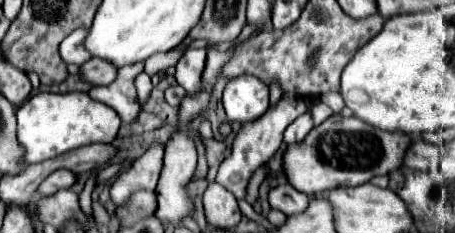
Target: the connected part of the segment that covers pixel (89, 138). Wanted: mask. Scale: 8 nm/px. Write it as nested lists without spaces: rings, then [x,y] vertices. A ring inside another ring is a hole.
[[[36,93],[16,111],[18,143],[24,149],[22,161],[26,165],[54,159],[66,151],[90,145],[110,143],[120,127],[120,117],[108,105],[90,99],[86,93]]]

